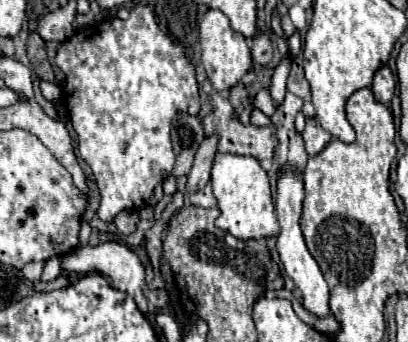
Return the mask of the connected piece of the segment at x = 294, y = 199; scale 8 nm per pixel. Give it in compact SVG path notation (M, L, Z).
M284 169L280 173L278 195L276 195L276 215L278 215L278 223L280 223L280 235L278 235L276 247L278 247L278 253L280 253L280 259L284 263L286 273L290 275L290 279L294 281L294 285L302 293L302 305L304 305L304 309L308 309L316 317L326 317L330 313L330 307L328 307L330 289L328 289L328 283L322 277L322 271L320 271L318 263L310 255L310 251L306 247L306 241L304 241L304 235L300 231L302 201L304 201L304 185L302 185L302 181L298 179L296 173Z

